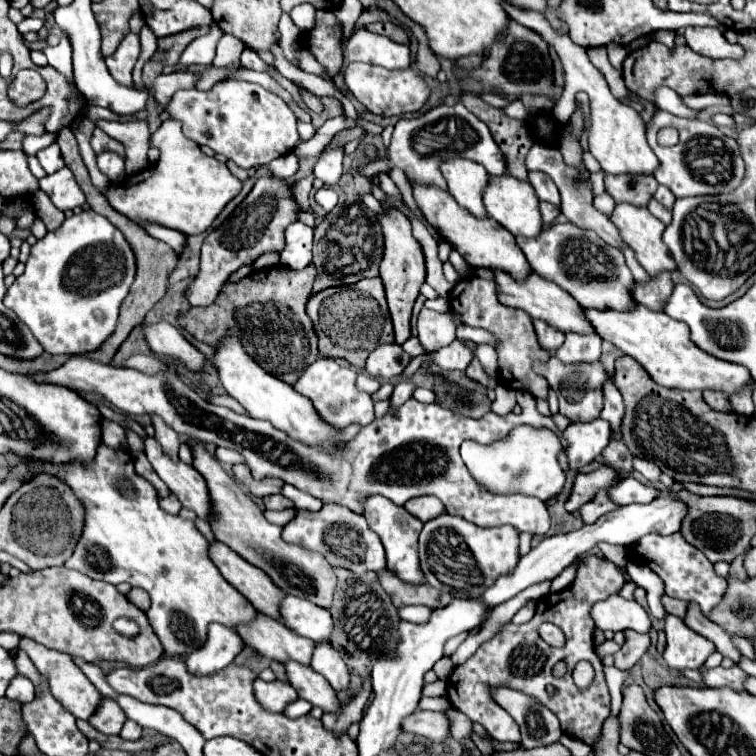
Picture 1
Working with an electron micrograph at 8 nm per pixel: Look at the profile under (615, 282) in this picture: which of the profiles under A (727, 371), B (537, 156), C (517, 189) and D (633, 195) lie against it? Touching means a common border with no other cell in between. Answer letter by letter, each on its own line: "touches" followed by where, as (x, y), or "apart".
A: touches (610, 308)
B: touches (608, 244)
C: touches (530, 237)
D: apart

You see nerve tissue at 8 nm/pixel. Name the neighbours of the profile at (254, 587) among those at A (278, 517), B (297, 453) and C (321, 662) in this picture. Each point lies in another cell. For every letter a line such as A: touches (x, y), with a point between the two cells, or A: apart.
A: apart
B: apart
C: apart

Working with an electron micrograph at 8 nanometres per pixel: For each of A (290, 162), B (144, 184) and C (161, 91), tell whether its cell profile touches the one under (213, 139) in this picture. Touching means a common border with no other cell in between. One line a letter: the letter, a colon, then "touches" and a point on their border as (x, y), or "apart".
A: touches (279, 156)
B: touches (183, 132)
C: touches (177, 91)

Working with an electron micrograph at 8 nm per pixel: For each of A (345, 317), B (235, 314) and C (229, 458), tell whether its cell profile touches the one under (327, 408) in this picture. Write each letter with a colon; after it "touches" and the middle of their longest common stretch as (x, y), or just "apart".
A: touches (341, 361)
B: touches (304, 370)
C: apart

